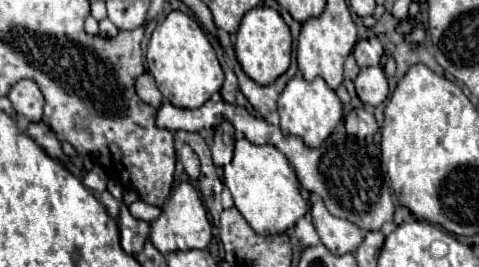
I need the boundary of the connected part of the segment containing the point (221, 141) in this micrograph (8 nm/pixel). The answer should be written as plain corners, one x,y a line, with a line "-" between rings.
223,120
215,128
215,144
213,144
213,162
215,166
225,166
233,158
233,144
235,144
235,130
231,122

